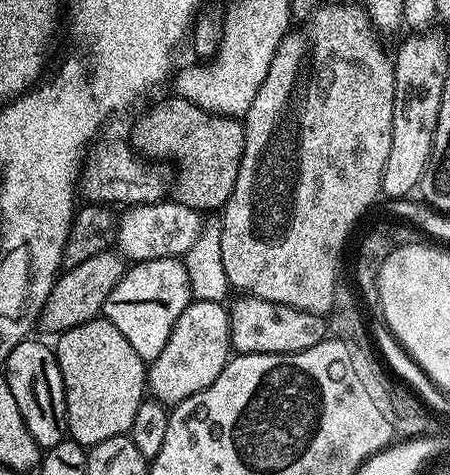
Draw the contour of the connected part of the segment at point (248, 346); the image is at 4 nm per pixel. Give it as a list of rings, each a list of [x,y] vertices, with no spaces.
[[[251,295],[238,297],[234,304],[229,304],[228,310],[230,312],[230,346],[240,355],[300,353],[304,349],[312,349],[312,345],[322,342],[328,335],[328,329],[320,317],[313,316],[306,311],[300,311],[295,307],[257,299]]]

